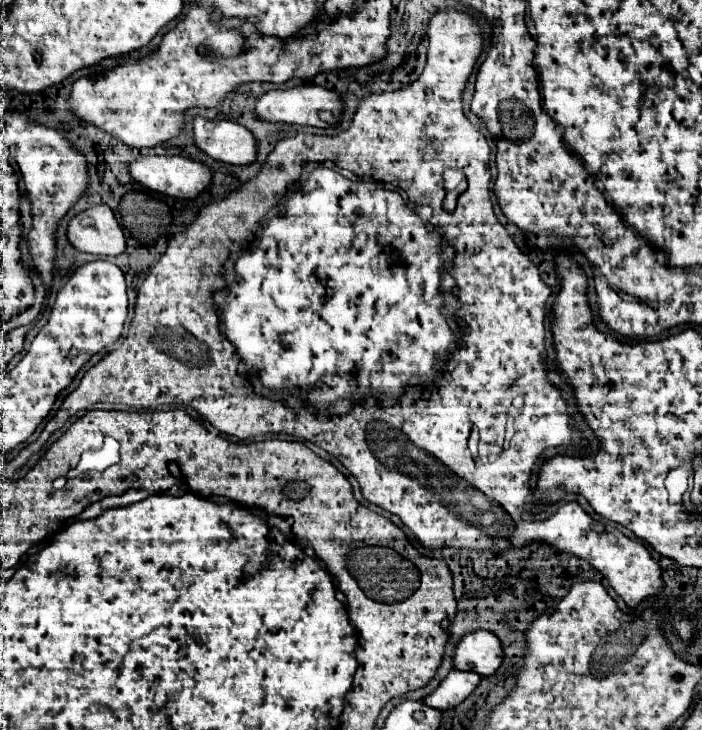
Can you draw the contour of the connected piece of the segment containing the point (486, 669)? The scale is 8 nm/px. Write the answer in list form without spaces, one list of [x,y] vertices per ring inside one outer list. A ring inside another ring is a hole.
[[[472,630],[460,638],[452,664],[456,670],[472,670],[480,676],[490,676],[502,664],[500,640],[488,630]]]

